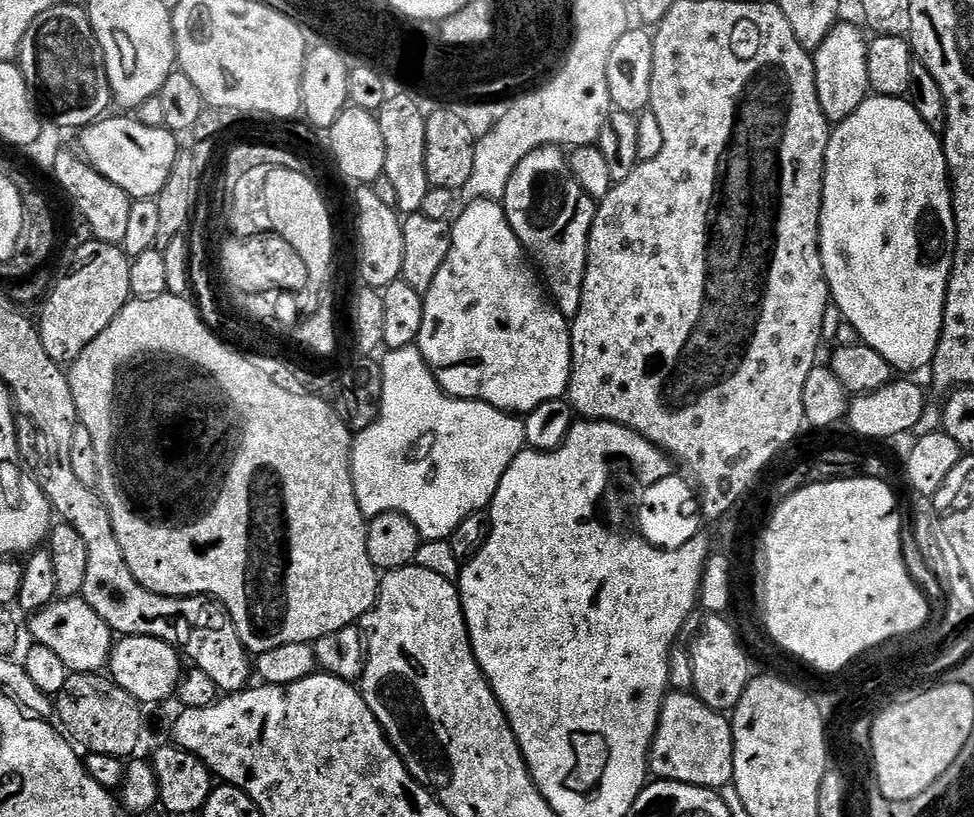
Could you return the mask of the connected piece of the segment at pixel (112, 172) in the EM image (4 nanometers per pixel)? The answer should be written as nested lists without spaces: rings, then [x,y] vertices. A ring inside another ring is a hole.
[[[128,114],[109,115],[79,133],[80,148],[85,160],[92,164],[114,186],[121,188],[133,200],[151,200],[159,196],[168,185],[168,179],[176,171],[176,161],[182,151],[176,145],[177,133],[167,128],[143,125],[140,120]]]

